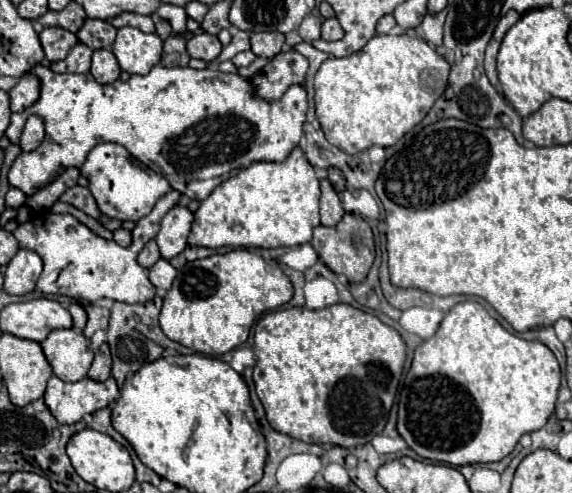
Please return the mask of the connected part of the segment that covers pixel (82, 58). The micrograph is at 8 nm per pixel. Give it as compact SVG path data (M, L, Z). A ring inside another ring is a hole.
M77 43L71 53L61 59L61 61L55 61L51 65L51 69L55 73L89 73L89 67L91 67L91 55L93 51L83 45L83 43Z

